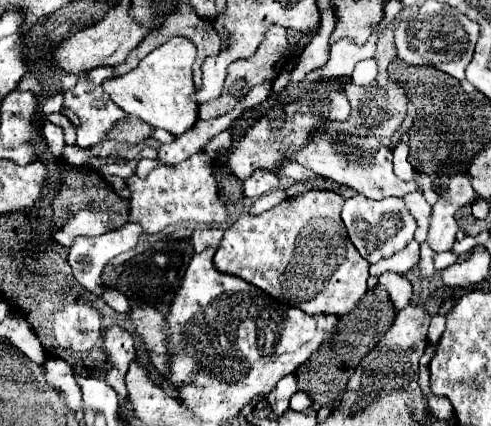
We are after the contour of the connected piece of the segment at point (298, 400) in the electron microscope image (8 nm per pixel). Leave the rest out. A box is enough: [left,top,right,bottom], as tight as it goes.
[290,390,312,410]

